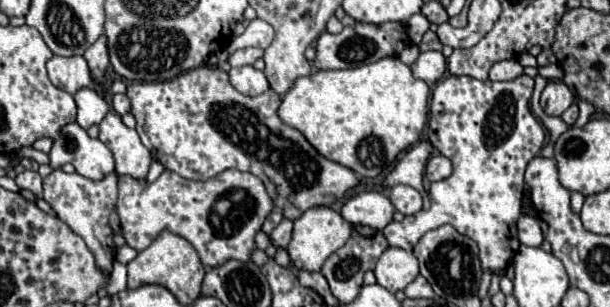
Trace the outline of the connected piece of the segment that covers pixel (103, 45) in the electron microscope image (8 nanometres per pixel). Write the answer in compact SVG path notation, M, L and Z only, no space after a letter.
M101 36L91 48L85 50L85 60L89 64L93 82L97 84L105 84L105 72L109 68L109 54L107 54L107 38Z

